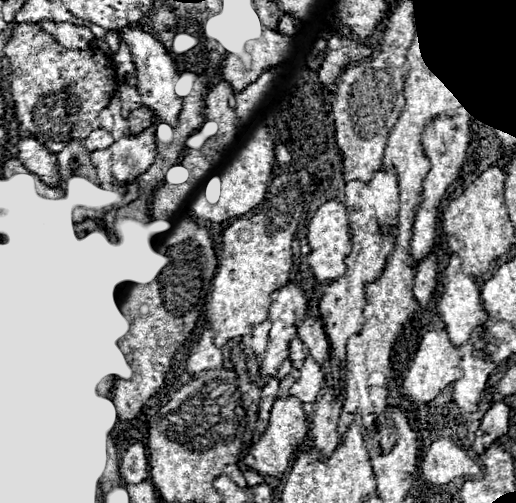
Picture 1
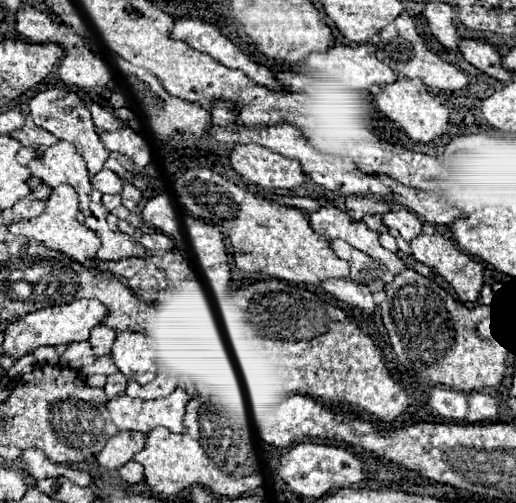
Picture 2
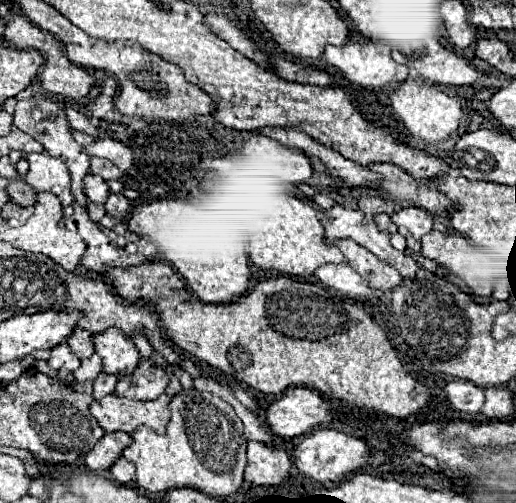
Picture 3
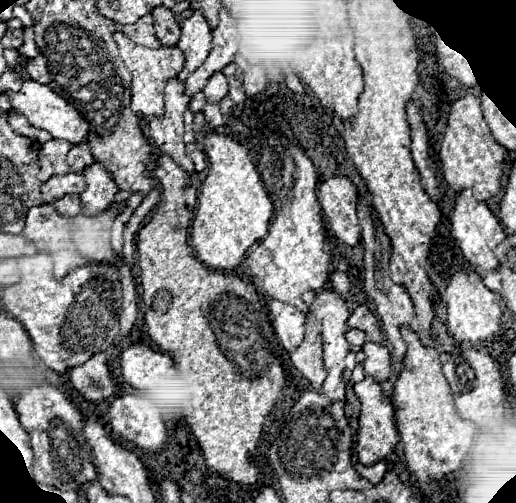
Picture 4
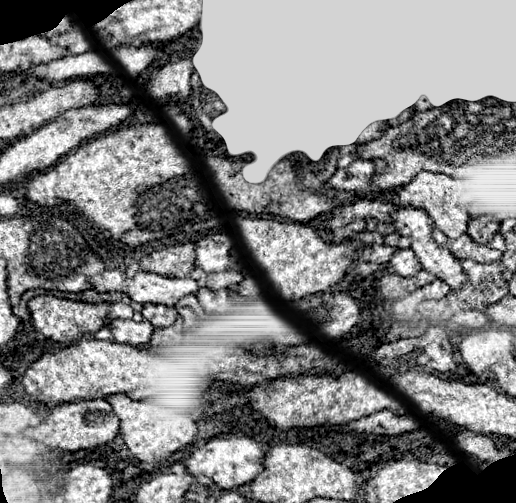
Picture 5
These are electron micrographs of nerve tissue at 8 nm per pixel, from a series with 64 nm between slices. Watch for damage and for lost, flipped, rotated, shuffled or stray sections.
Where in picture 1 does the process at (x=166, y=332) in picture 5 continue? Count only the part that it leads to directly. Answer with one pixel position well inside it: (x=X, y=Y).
(x=311, y=332)

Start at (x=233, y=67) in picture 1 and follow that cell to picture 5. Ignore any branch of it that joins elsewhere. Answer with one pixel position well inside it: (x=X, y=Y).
(x=446, y=199)

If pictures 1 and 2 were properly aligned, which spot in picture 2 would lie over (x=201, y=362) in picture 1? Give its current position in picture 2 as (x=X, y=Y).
(x=367, y=314)

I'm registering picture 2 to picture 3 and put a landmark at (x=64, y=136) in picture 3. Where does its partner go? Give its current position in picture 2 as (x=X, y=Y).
(x=84, y=128)

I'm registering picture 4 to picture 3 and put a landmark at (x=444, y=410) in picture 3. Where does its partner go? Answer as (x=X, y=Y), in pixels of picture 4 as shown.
(x=242, y=495)

